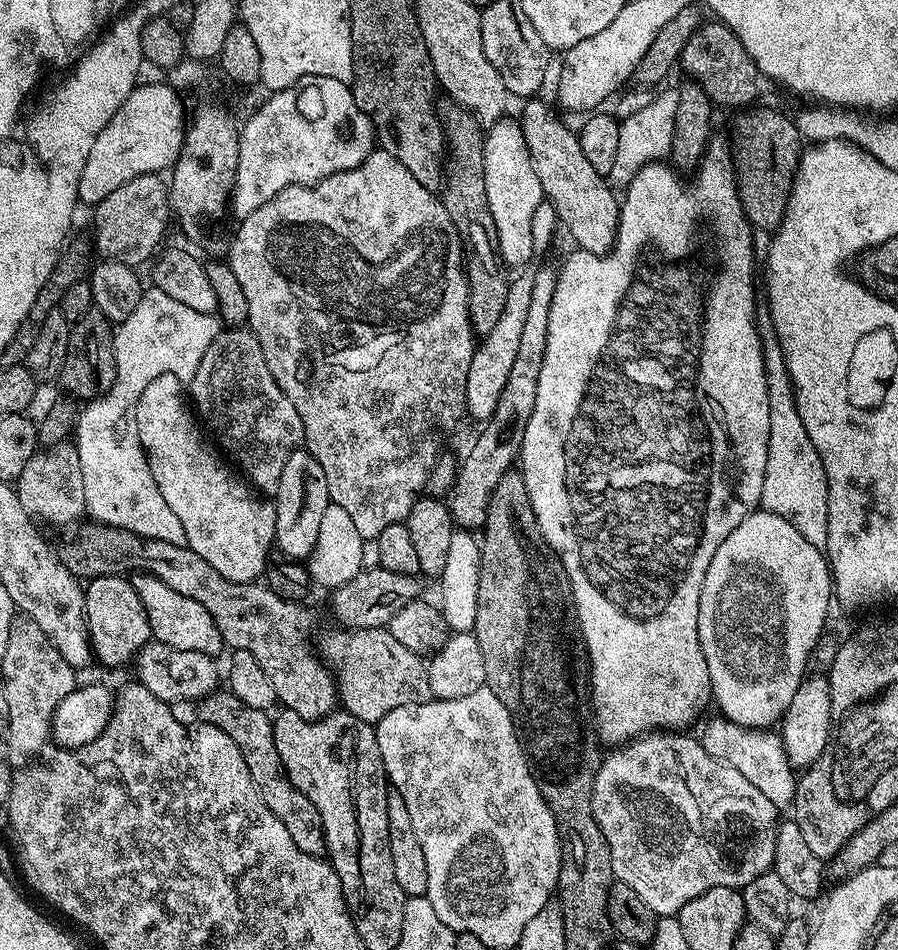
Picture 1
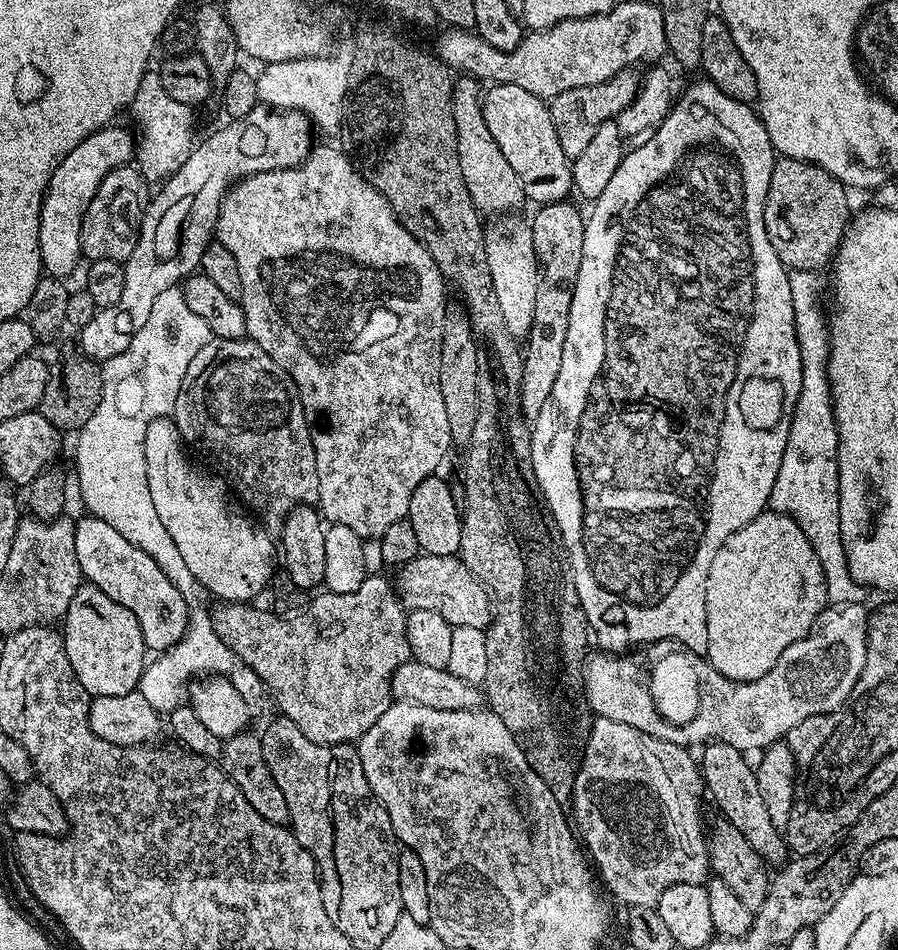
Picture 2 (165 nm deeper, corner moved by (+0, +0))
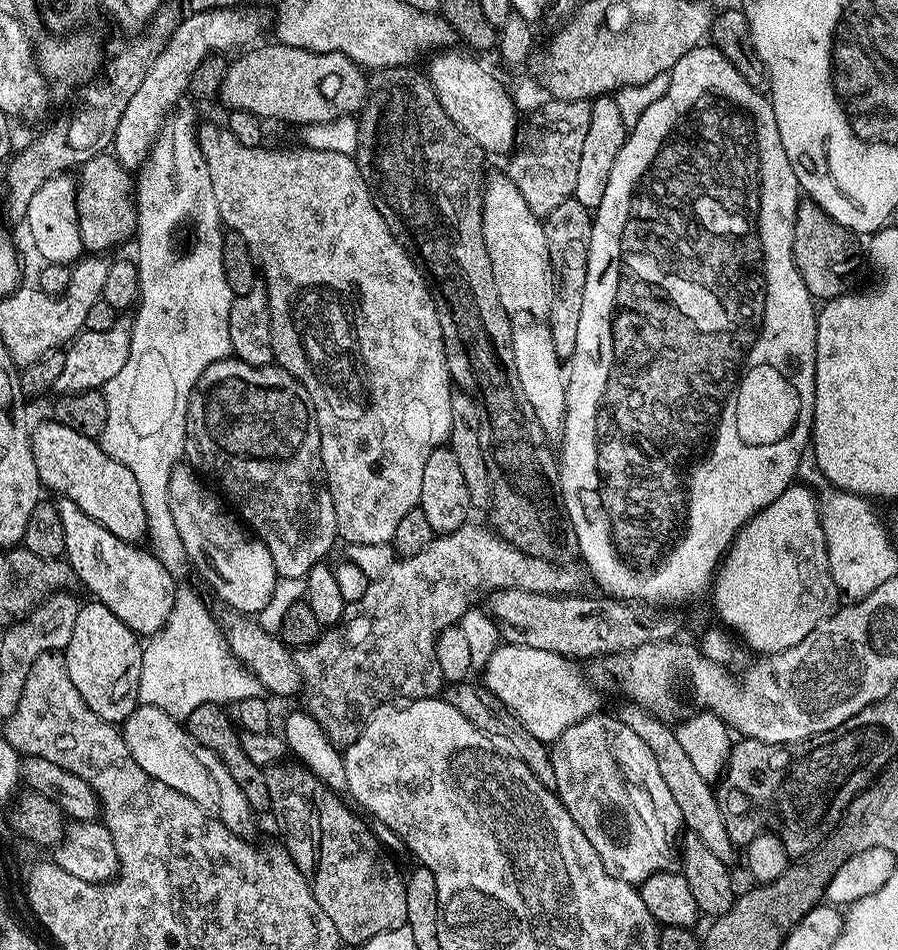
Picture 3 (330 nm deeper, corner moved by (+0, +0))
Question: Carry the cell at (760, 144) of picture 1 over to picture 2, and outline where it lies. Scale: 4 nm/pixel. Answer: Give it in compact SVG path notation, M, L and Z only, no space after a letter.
M777 159L774 174L770 174L770 190L764 207L764 225L770 238L770 246L774 246L785 268L819 273L820 268L827 269L831 265L850 223L848 195L850 192L846 185L835 180L817 164L808 164L805 160Z

